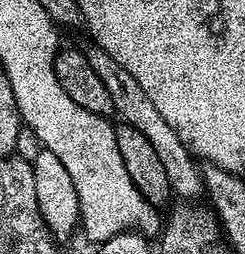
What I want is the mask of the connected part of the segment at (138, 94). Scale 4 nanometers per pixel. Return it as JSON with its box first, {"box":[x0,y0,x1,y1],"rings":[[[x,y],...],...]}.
{"box":[84,46,203,202],"rings":[[[100,46],[93,47],[86,47],[84,54],[87,62],[91,64],[91,68],[103,82],[103,86],[107,88],[114,113],[121,122],[129,123],[151,142],[152,149],[159,154],[159,159],[163,162],[164,173],[167,174],[172,195],[185,202],[200,201],[197,199],[202,199],[203,196],[203,172],[198,161],[185,147],[185,141],[179,138],[179,134],[175,134],[175,130],[171,130],[171,126],[167,126],[167,122],[163,122],[163,114],[159,114],[159,110],[155,110],[155,102],[151,102],[151,98],[145,93],[143,86],[139,86],[139,82],[135,82],[135,78],[131,78],[131,74],[127,74],[127,70],[123,70],[123,66],[116,56],[111,55],[109,51]]]}

